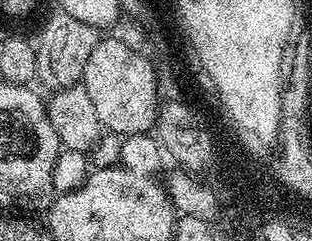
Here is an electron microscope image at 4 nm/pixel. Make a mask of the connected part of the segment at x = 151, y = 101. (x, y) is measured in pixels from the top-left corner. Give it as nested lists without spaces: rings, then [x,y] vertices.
[[[103,36],[92,47],[80,84],[88,91],[103,130],[119,135],[149,134],[155,128],[160,104],[160,86],[154,65],[133,45],[125,45],[117,36]]]

